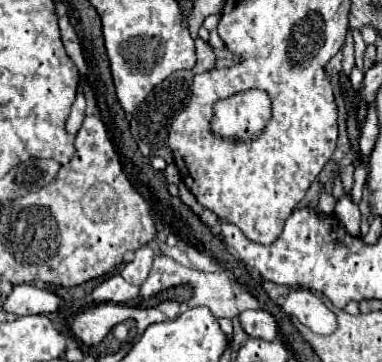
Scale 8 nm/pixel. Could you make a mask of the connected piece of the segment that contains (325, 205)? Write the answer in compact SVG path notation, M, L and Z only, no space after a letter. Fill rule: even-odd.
M323 192L323 194L321 194L321 200L319 200L317 208L315 208L315 212L321 214L321 216L331 216L333 210L335 210L335 198L333 198L331 194L325 194L325 192Z

